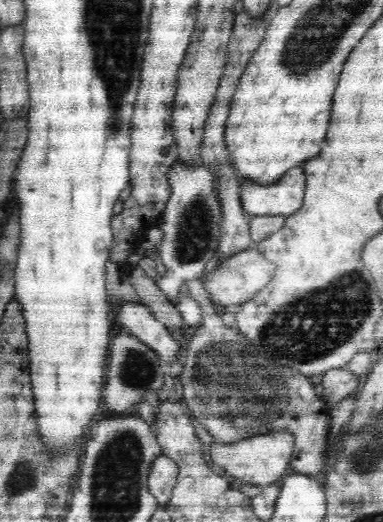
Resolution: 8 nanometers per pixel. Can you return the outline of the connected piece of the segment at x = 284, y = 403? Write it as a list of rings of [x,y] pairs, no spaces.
[[[201,278],[188,280],[185,288],[188,294],[199,302],[203,318],[198,326],[192,328],[187,348],[183,348],[178,358],[183,367],[181,376],[183,390],[179,394],[179,400],[185,402],[191,415],[207,428],[214,442],[217,443],[234,443],[247,437],[279,431],[281,428],[283,431],[293,433],[295,435],[294,450],[288,465],[289,471],[321,478],[325,472],[328,454],[326,450],[330,431],[330,406],[317,396],[310,377],[294,369],[289,370],[289,368],[279,372],[277,366],[273,366],[273,360],[265,356],[263,348],[259,348],[257,344],[251,344],[244,335],[241,336],[237,329],[226,325],[221,320],[219,308],[207,297]]]

